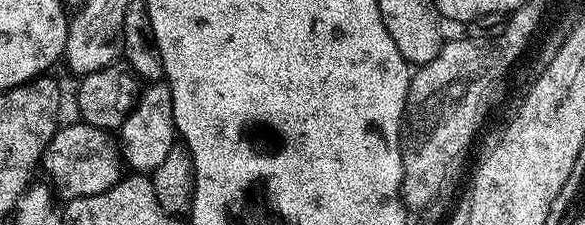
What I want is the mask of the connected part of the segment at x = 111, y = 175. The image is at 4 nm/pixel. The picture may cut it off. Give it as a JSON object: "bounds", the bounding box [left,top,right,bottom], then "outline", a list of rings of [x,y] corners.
{"bounds":[44,120,124,199],"outline":[[[81,120],[64,125],[57,132],[45,152],[44,166],[48,168],[53,187],[67,199],[89,197],[104,193],[123,177],[124,159],[117,139],[105,128],[90,126]]]}

